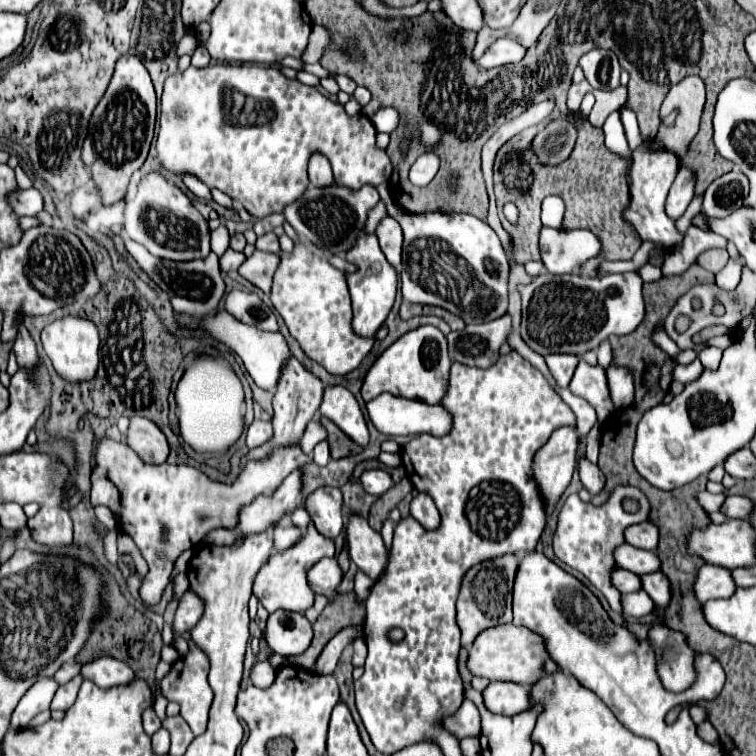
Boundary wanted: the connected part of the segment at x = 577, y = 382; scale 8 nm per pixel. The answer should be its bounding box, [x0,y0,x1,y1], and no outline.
[569,360,613,422]

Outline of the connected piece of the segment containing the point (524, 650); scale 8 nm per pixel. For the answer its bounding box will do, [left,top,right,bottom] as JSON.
[469,624,547,686]

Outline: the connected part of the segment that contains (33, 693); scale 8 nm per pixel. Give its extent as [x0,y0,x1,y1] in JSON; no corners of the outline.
[11,678,59,730]

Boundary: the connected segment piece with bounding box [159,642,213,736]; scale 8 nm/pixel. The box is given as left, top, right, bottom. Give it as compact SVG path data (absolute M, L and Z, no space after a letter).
M189 642L189 652L171 666L171 670L167 672L167 676L163 680L159 680L159 688L161 694L169 700L169 702L179 702L181 706L181 716L187 720L189 728L193 730L195 736L201 736L207 728L207 714L213 702L213 690L207 682L207 674L209 674L209 658L203 650L199 650L199 646L195 642Z

